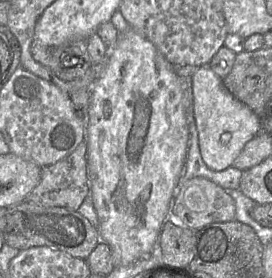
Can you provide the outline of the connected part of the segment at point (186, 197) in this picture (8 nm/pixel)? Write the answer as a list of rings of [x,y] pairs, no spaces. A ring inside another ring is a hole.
[[[194,177],[178,187],[173,215],[180,224],[198,231],[211,223],[236,220],[236,206],[227,190],[209,179]]]

